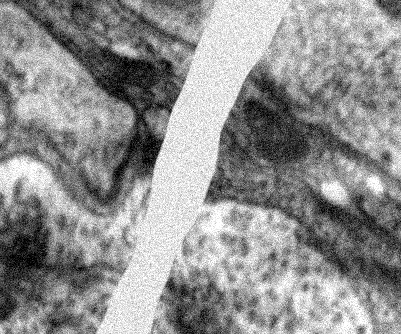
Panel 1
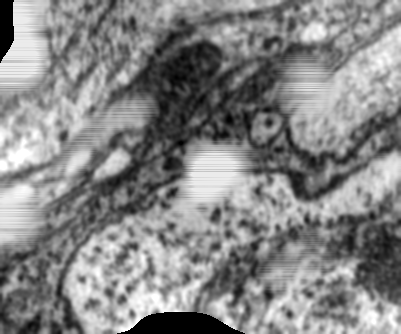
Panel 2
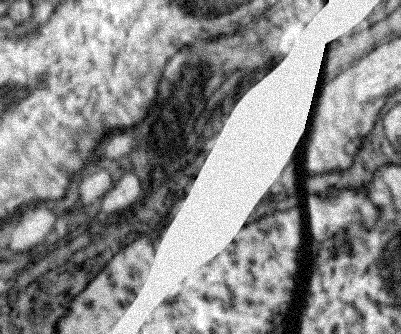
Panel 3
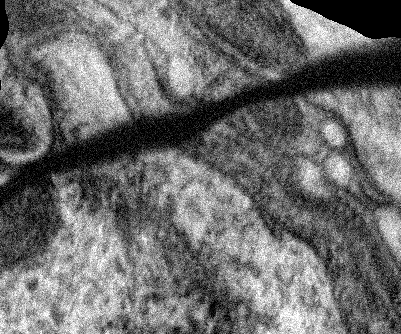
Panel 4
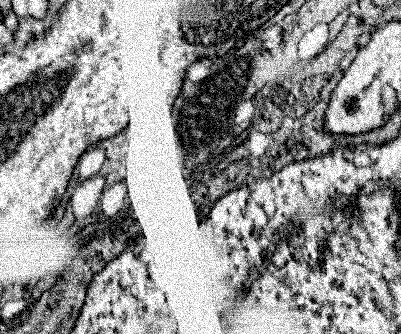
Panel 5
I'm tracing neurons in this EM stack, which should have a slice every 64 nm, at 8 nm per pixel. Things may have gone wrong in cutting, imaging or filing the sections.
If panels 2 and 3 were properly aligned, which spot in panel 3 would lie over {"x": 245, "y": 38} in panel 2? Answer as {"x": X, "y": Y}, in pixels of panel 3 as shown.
{"x": 225, "y": 55}

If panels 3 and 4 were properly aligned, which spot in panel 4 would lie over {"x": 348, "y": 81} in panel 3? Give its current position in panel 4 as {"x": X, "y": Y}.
{"x": 107, "y": 104}

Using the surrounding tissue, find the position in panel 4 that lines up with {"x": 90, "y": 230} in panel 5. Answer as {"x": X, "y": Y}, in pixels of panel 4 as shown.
{"x": 323, "y": 198}

